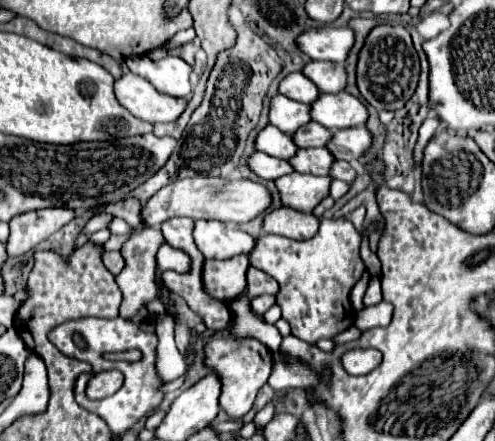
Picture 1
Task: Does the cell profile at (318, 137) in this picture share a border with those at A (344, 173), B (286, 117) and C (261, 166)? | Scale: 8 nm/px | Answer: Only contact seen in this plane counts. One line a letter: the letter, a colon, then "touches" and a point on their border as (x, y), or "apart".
A: apart
B: touches (301, 126)
C: apart

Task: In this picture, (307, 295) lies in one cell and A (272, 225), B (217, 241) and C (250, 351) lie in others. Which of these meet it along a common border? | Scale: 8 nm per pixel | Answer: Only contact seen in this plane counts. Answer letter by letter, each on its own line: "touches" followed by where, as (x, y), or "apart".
A: touches (292, 238)
B: touches (253, 248)
C: apart

